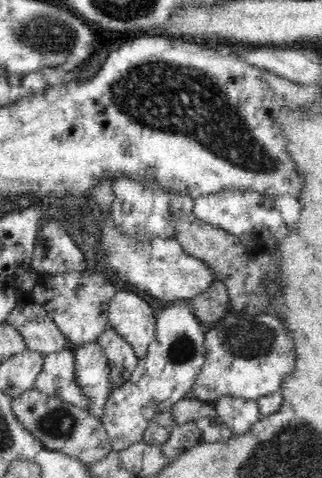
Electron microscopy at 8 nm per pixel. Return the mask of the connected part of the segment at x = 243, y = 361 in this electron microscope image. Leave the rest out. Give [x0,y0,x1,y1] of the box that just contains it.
[195,311,294,403]

